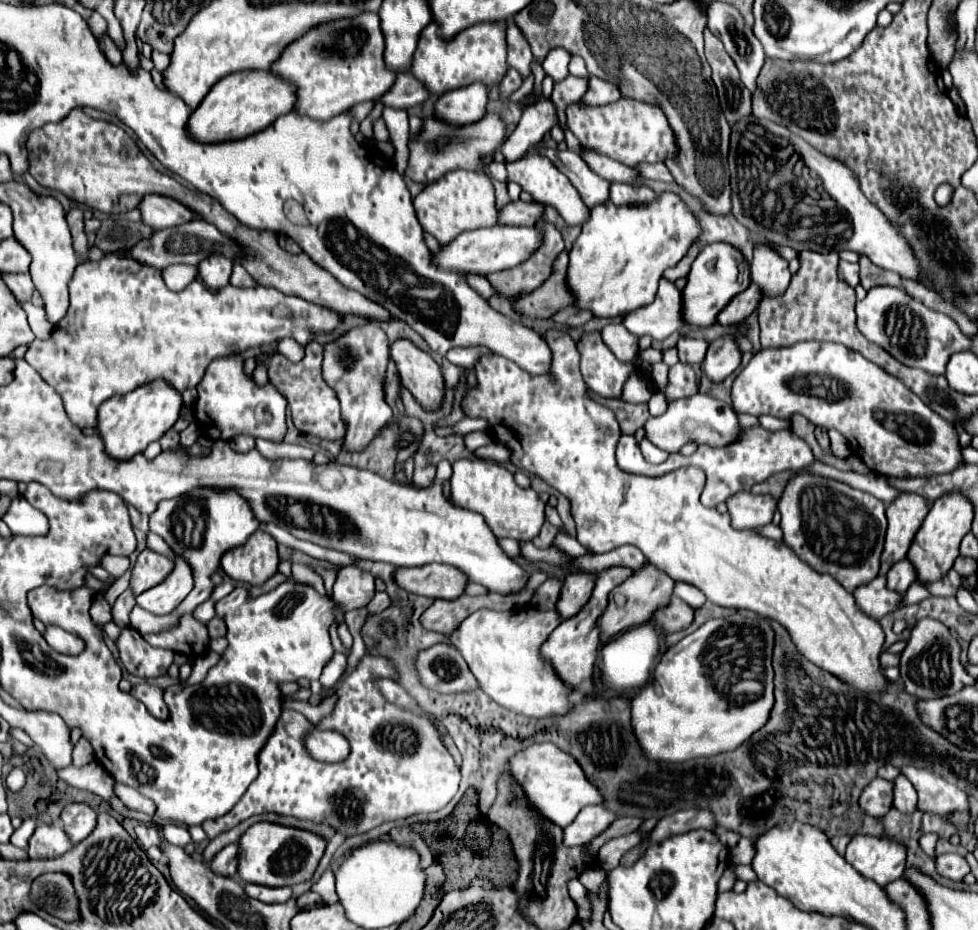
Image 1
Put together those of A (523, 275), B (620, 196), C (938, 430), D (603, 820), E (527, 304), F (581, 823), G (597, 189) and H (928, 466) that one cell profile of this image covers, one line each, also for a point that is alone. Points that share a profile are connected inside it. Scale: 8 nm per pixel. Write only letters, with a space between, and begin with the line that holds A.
A
B
C H
D F
E
G

